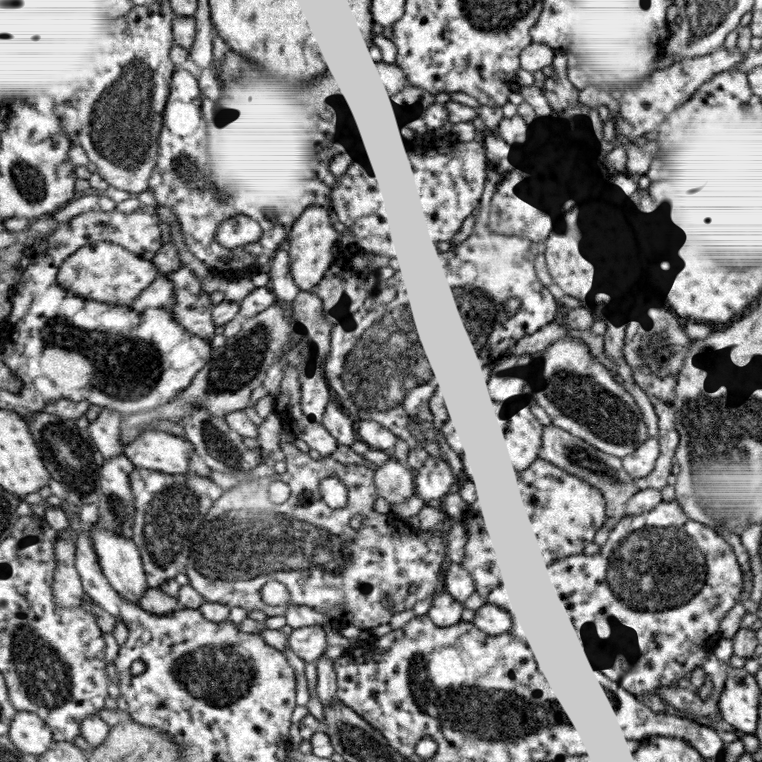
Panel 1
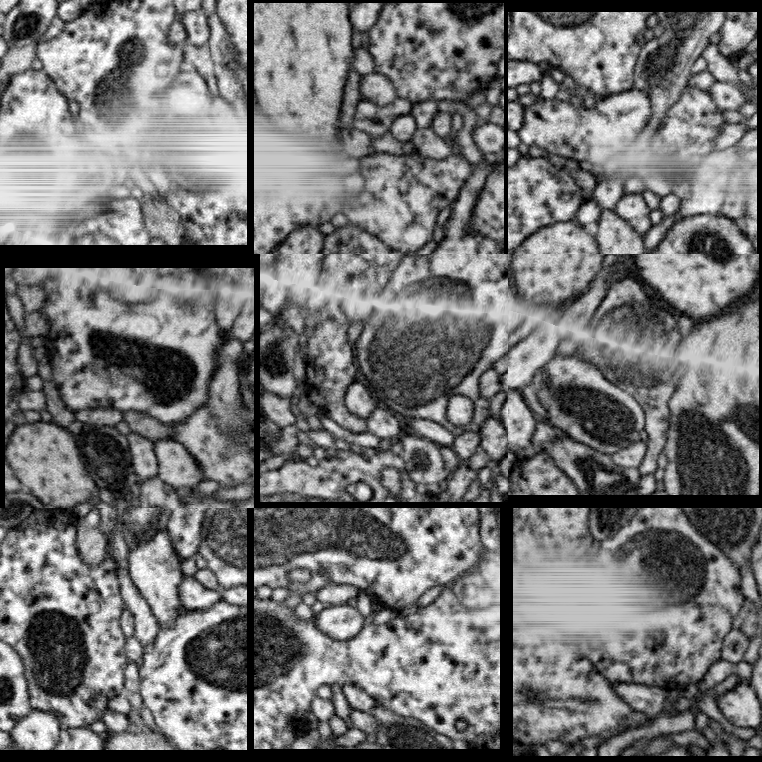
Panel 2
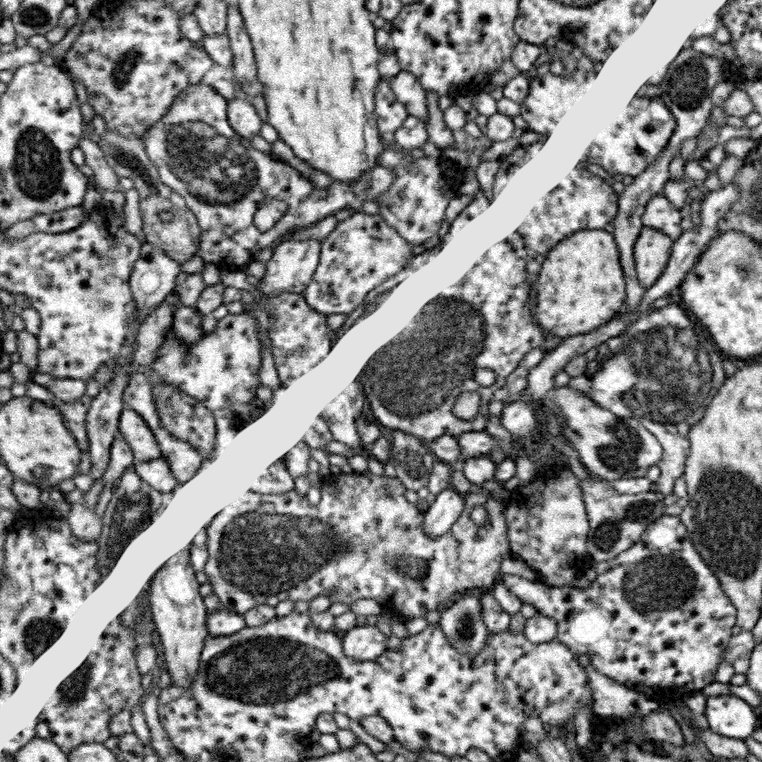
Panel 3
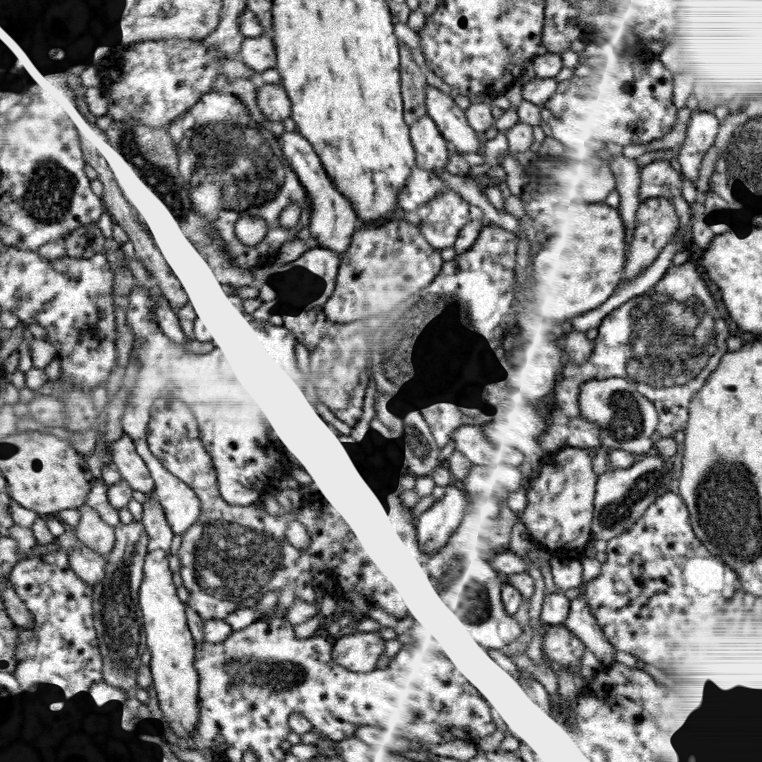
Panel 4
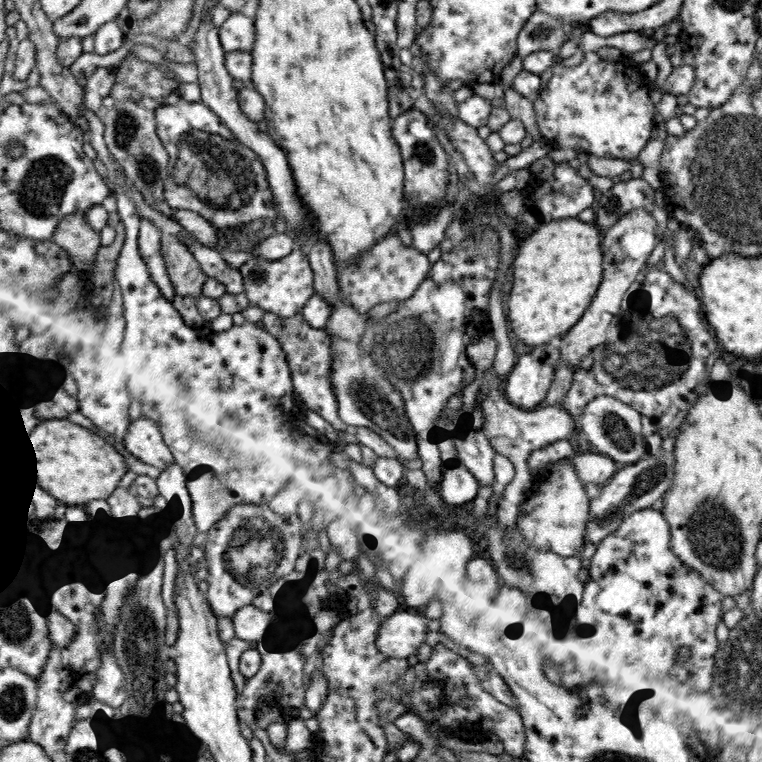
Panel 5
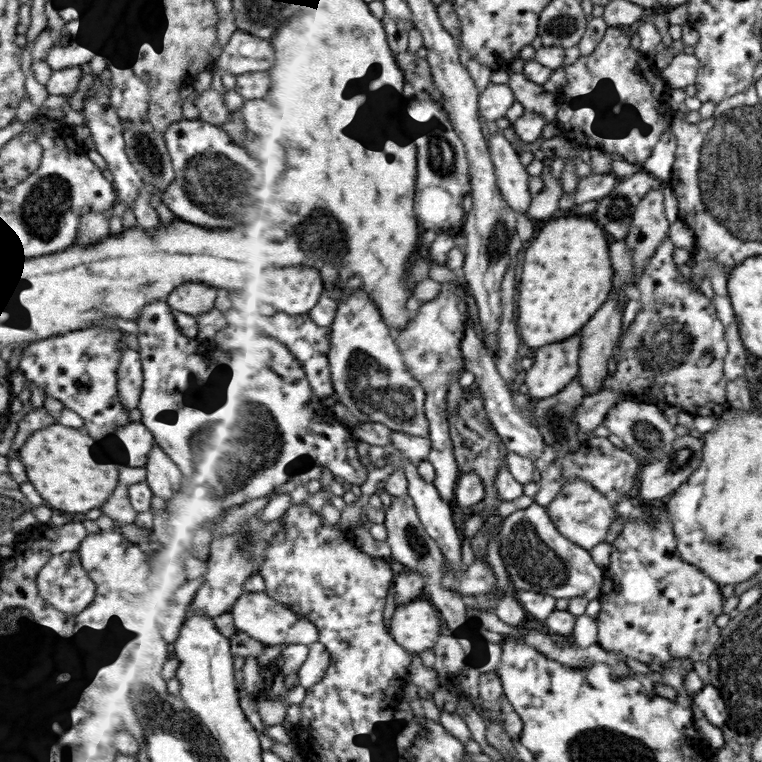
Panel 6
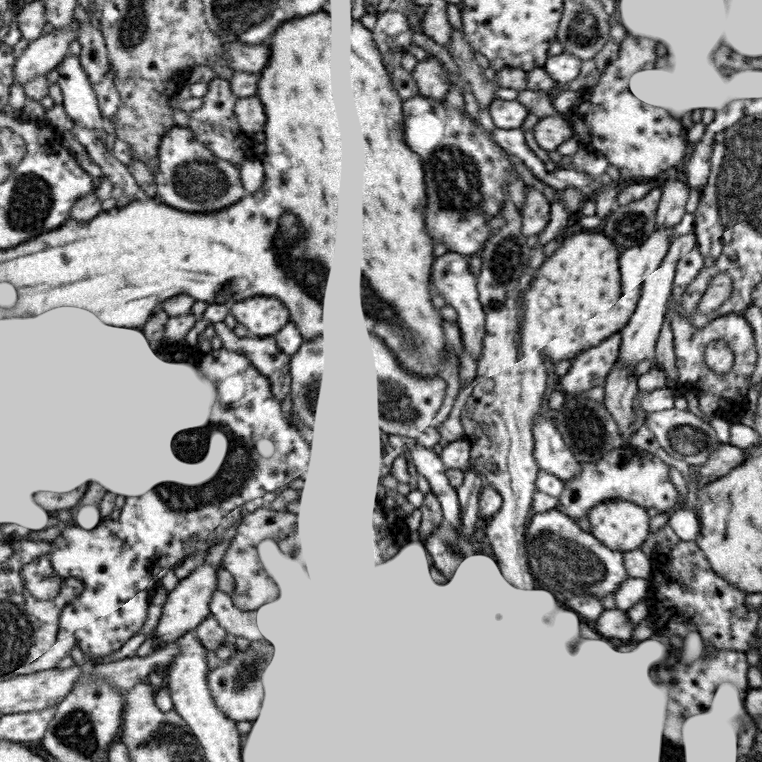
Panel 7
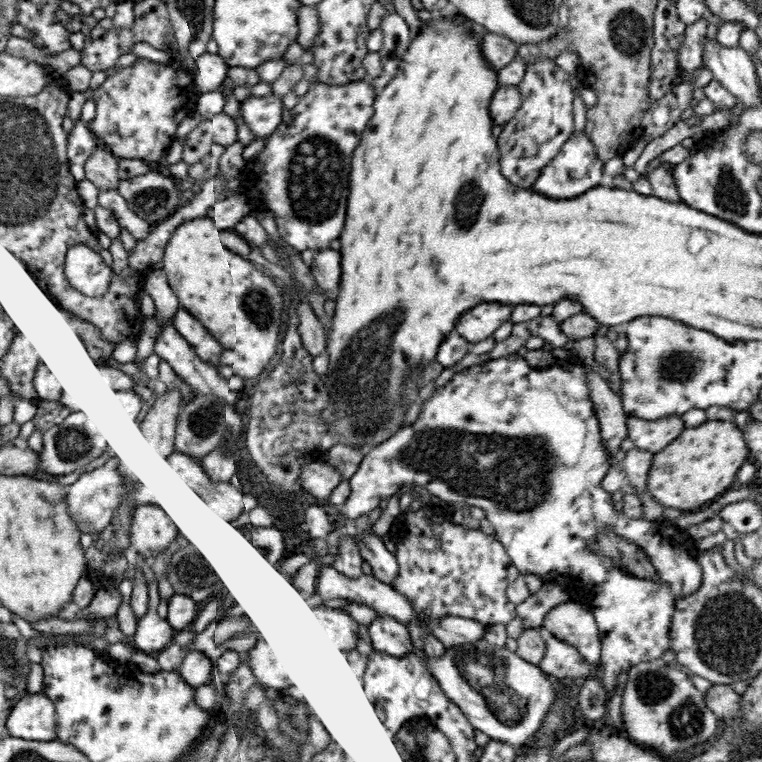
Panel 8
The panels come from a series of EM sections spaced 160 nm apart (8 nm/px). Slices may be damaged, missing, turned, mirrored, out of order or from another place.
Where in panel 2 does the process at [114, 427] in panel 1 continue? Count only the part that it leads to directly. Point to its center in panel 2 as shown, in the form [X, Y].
[146, 465]

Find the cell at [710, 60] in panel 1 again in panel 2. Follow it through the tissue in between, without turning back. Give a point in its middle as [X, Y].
[567, 131]

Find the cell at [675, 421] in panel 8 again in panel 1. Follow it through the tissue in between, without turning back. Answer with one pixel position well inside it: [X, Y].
[160, 451]

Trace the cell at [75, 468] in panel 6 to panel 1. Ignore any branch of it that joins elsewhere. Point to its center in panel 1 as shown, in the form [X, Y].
[0, 441]

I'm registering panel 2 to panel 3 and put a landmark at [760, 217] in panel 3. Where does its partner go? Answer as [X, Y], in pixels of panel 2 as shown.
[728, 211]

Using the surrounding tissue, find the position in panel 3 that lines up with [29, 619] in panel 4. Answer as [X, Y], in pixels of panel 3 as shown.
[26, 597]

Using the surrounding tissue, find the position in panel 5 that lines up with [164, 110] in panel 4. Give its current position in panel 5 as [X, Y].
[148, 107]

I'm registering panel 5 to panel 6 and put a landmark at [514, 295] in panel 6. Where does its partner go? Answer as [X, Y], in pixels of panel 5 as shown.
[503, 301]

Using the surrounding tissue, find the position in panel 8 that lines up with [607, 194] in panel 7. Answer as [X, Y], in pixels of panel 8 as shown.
[174, 172]

